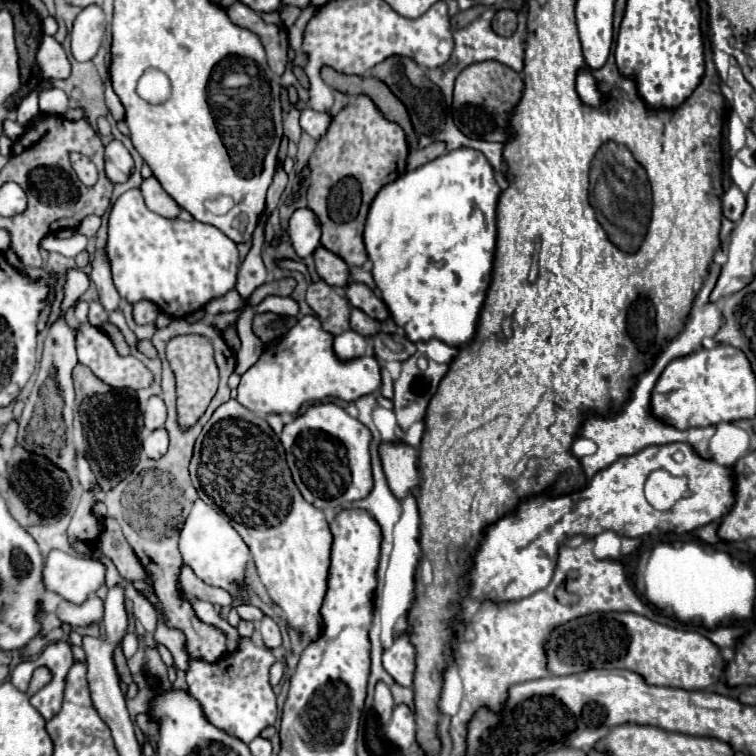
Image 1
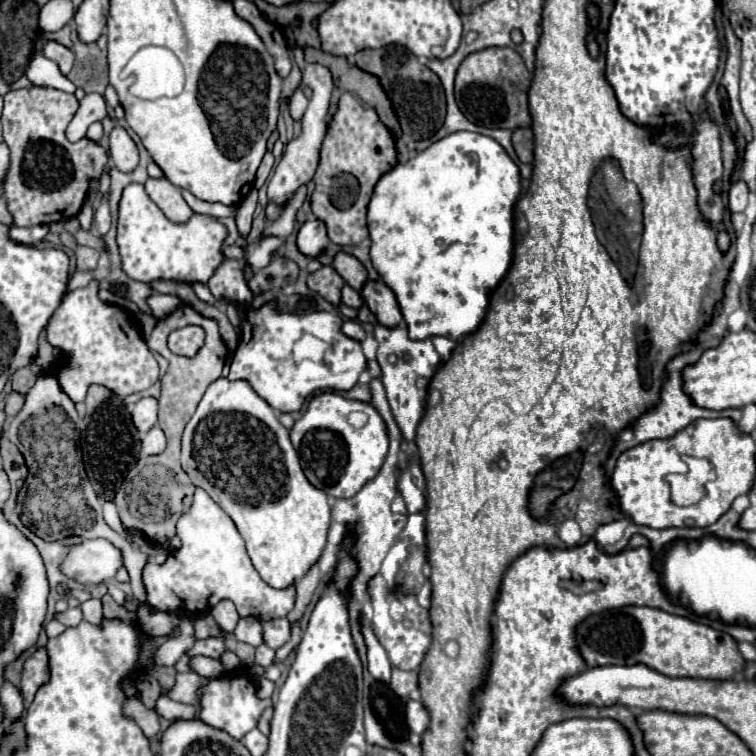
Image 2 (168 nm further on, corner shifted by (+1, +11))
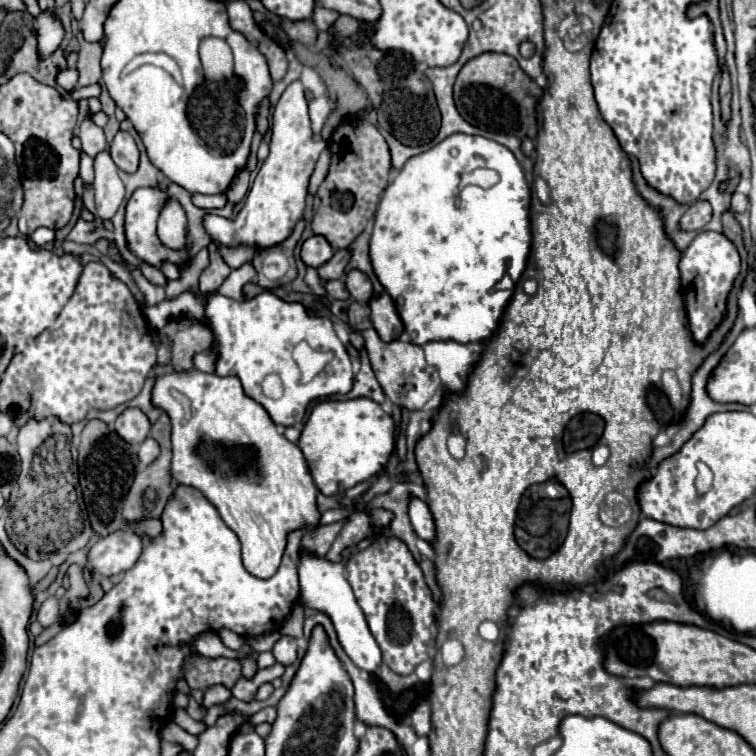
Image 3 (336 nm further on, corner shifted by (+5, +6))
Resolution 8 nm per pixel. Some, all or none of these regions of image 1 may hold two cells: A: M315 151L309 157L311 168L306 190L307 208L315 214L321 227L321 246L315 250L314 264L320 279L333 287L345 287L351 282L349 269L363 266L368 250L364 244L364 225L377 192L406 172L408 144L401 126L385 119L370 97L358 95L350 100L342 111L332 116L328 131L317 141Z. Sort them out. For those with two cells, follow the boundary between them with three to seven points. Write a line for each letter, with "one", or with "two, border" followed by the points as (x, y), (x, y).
A: two, border (321, 246), (336, 254), (349, 268)

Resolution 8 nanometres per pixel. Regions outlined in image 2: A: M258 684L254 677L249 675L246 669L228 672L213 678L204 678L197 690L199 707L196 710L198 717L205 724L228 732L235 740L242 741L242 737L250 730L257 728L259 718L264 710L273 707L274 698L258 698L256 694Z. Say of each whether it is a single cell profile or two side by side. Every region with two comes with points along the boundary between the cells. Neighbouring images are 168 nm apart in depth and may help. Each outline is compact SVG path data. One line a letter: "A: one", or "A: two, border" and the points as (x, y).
A: one

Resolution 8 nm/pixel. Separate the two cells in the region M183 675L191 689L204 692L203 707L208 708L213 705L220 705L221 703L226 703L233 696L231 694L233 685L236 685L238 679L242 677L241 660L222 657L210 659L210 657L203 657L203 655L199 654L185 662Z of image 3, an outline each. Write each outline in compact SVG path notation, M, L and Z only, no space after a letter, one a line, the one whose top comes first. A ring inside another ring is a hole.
M199 654L185 662L183 675L191 689L202 692L214 685L222 685L228 690L233 689L242 677L241 660L203 657Z
M214 685L213 687L209 687L203 694L203 707L205 708L226 703L226 701L233 696L231 694L231 690L228 690L228 688L222 685Z

